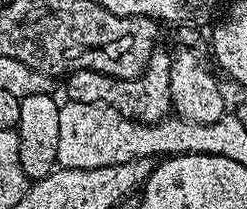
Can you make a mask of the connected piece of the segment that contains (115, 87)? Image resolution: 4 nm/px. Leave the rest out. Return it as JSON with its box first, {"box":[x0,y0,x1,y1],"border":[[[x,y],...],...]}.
{"box":[66,53,172,124],"border":[[[151,53],[147,68],[132,80],[121,76],[103,76],[88,68],[76,72],[66,73],[67,97],[70,102],[85,102],[86,104],[104,104],[106,108],[117,110],[130,120],[138,124],[155,124],[159,120],[166,120],[172,115],[171,90],[169,88],[169,74],[171,60],[163,60],[163,56]]]}

